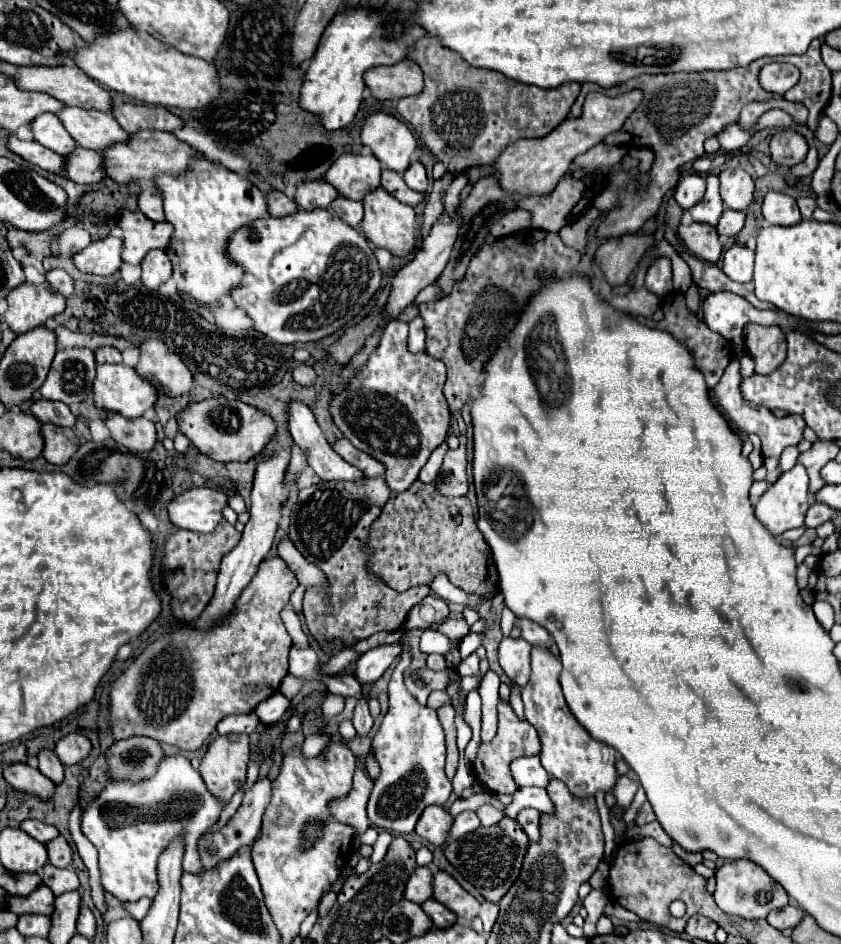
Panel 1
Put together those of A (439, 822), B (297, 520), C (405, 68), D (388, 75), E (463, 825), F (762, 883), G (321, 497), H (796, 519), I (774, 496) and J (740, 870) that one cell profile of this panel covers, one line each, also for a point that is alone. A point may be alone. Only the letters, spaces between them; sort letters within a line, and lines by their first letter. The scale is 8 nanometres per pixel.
A
B G
C D
E
F J
H I

